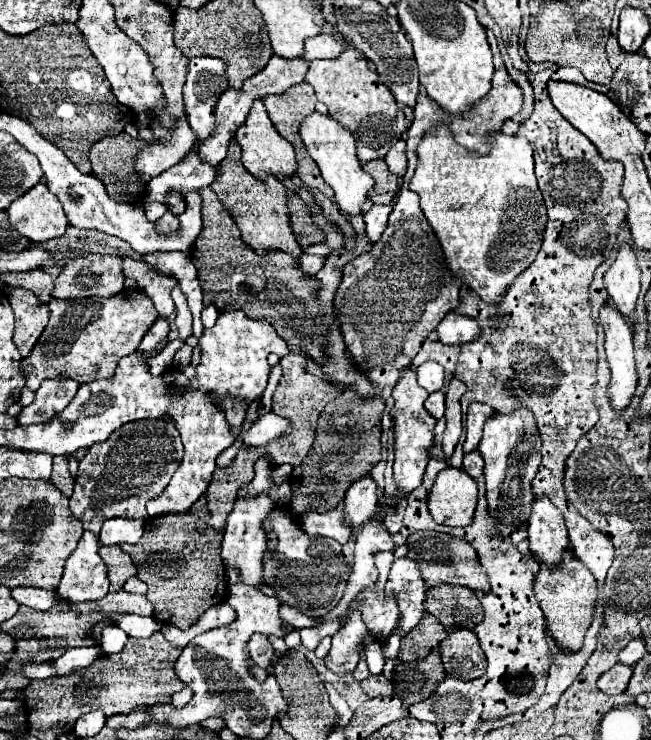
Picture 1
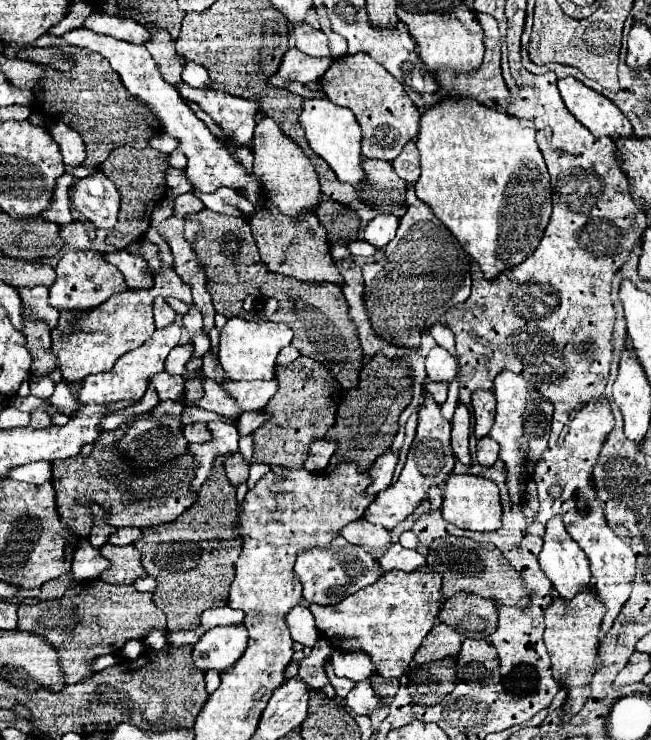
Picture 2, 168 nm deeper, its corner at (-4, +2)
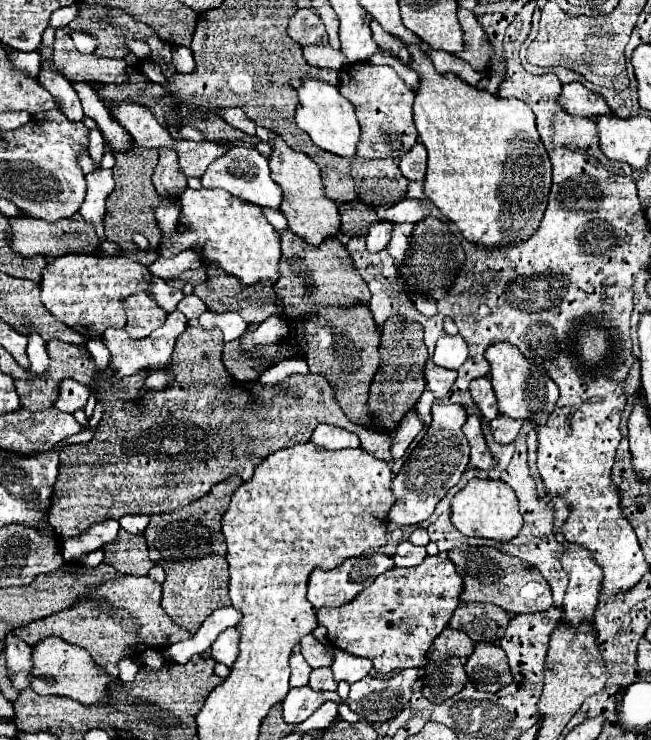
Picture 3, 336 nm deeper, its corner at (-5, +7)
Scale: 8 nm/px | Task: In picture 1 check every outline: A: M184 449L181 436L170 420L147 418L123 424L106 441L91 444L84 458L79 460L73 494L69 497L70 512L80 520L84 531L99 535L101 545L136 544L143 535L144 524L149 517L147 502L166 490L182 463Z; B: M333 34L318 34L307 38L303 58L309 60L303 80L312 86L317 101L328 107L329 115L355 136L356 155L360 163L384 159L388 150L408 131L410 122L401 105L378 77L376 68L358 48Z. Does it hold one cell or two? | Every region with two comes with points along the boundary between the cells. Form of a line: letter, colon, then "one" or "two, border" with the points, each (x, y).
A: two, border (144, 521), (142, 519), (130, 519), (125, 516), (110, 517), (102, 523), (99, 534)
B: two, border (350, 46), (336, 57), (317, 58), (309, 61)

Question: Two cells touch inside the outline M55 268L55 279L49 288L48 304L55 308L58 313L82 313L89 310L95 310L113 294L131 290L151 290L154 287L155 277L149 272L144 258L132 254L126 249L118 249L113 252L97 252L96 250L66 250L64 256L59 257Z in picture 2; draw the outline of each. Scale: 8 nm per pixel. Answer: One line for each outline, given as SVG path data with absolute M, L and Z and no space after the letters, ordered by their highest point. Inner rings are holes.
M118 249L113 252L102 252L102 258L116 266L131 290L151 290L154 287L155 277L149 272L144 258L132 254L126 249Z
M66 250L64 256L59 257L59 261L55 268L55 279L52 286L49 288L48 304L55 308L58 313L82 313L89 310L95 310L113 294L125 292L128 289L126 280L122 272L116 266L106 262L100 252L96 250Z

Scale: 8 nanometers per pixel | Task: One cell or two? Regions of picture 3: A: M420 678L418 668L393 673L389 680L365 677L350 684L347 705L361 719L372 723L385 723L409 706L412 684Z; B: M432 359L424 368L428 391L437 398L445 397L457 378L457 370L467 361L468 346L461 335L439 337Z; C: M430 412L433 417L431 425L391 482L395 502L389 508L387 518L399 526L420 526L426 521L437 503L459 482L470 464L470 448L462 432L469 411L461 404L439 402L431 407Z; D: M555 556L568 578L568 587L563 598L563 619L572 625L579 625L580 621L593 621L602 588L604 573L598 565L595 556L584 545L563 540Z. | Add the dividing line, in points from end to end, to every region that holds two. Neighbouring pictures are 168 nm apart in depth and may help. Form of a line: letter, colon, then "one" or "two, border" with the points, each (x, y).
A: one
B: two, border (430, 363), (443, 368), (456, 370)
C: one
D: one

